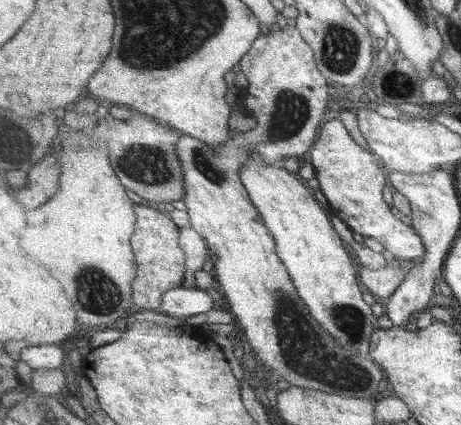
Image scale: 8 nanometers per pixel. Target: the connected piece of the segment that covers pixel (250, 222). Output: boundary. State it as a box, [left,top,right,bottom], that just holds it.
[175,26,384,399]

